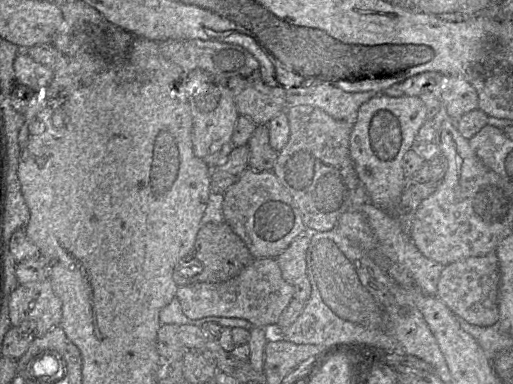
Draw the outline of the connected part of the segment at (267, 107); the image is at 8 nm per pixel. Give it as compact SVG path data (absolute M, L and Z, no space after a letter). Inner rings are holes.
M259 71L238 81L233 92L239 115L246 116L256 125L267 125L287 109L285 92L267 85Z

